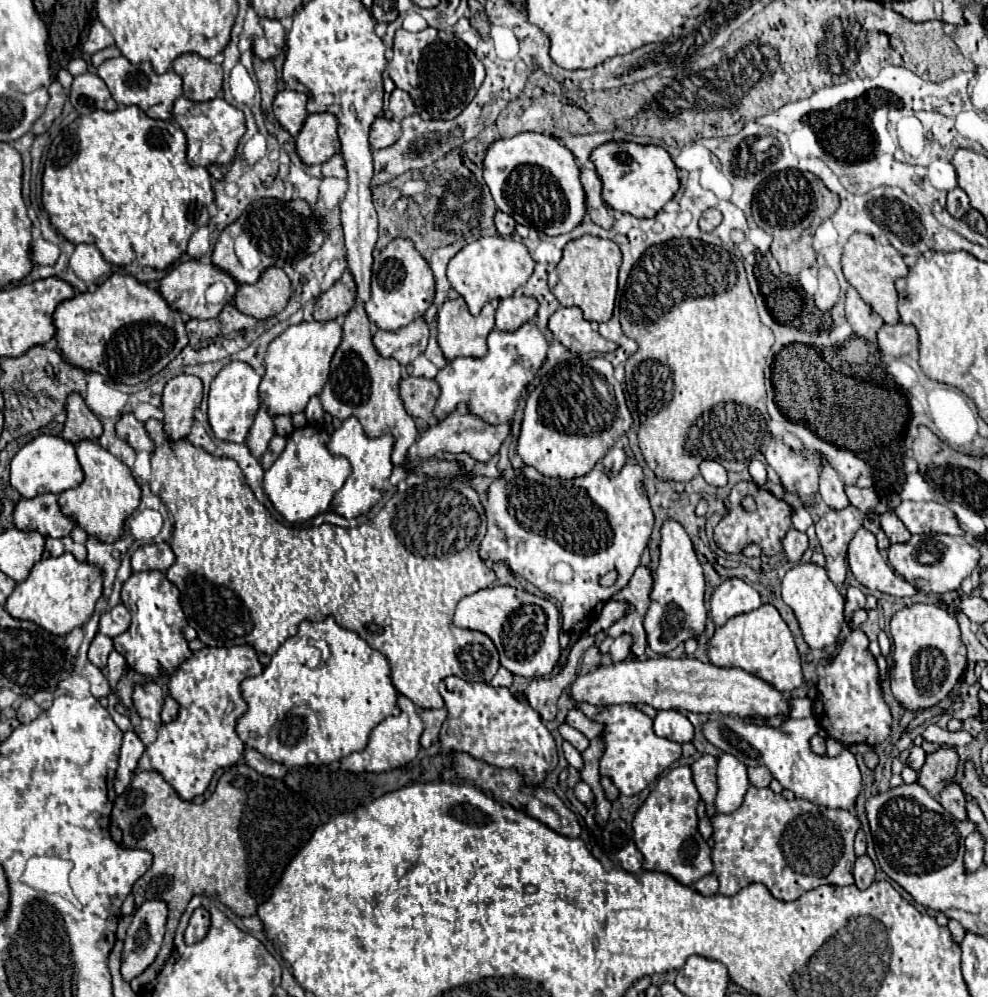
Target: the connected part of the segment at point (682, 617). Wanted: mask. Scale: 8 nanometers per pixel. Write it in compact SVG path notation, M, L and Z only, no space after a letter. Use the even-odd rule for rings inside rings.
M667 517L661 525L661 543L659 543L659 565L657 565L657 579L653 583L651 591L651 605L645 615L645 631L647 631L647 643L651 651L665 655L671 653L679 643L687 641L687 637L697 637L705 629L707 609L703 601L705 591L705 579L703 579L703 567L693 551L691 537L683 529L683 525Z

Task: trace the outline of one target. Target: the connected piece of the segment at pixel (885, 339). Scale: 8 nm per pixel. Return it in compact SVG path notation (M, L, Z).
M897 323L897 325L883 325L877 333L877 345L881 352L881 360L886 366L896 358L911 356L917 360L919 358L919 337L913 325Z

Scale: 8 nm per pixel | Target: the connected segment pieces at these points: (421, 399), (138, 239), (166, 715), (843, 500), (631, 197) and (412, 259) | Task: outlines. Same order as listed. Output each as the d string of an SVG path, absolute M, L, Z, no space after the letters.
M403 377L401 379L401 401L405 405L405 411L413 419L423 419L429 426L439 423L433 415L435 403L439 399L439 385L435 379L425 379L425 377Z
M119 107L115 111L93 111L91 115L77 117L63 133L59 133L47 153L45 159L45 173L43 173L43 207L49 213L51 225L65 235L67 241L73 245L89 243L101 251L103 259L113 265L129 265L139 263L141 267L155 267L155 269L167 269L171 263L175 263L187 249L187 241L199 227L205 227L209 223L209 207L213 203L213 187L211 187L211 175L205 167L191 167L187 163L187 137L181 131L181 127L175 121L157 121L147 117L139 107Z
M167 697L165 705L163 705L163 711L161 711L161 721L169 723L169 721L173 721L177 717L177 713L179 713L179 705L175 703L175 699Z
M823 467L821 471L821 483L819 483L819 493L823 497L823 501L831 507L831 509L845 509L849 505L849 499L845 495L845 487L843 481L837 479L837 471L833 467Z
M609 141L595 147L589 155L603 183L603 201L615 211L633 217L655 217L657 211L677 193L677 167L669 153L657 145L639 145L631 141Z
M397 237L393 239L373 263L373 281L371 281L371 299L365 303L369 319L385 331L395 331L409 325L413 319L421 317L435 297L435 279L429 263L415 249L411 239Z

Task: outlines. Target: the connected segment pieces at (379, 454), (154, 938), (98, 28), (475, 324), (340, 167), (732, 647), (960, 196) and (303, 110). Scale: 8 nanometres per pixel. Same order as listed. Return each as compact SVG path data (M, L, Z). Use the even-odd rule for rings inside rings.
M349 417L347 421L343 421L343 425L331 433L329 451L333 455L347 457L351 463L351 469L353 469L353 473L347 477L345 485L335 493L335 497L331 501L331 507L335 513L339 513L345 519L353 519L353 517L367 513L381 499L385 479L389 479L389 475L393 471L393 463L391 463L393 447L395 447L395 437L391 433L383 433L383 435L371 439L355 417Z
M161 899L143 901L133 913L121 957L121 975L125 981L141 975L155 961L163 943L165 921L167 903Z
M95 21L91 25L91 31L89 31L89 37L87 37L85 45L83 45L83 51L93 55L93 53L97 53L97 51L101 51L105 47L113 47L113 45L115 45L115 41L113 41L111 33L101 25L101 21Z
M463 297L443 303L443 307L439 309L439 315L437 315L437 341L439 341L439 347L445 355L445 359L483 357L487 353L487 335L491 333L493 325L495 325L495 309L491 303L487 303L477 317L469 313Z
M333 155L329 161L323 163L323 177L337 177L337 179L345 179L347 171L345 171L345 161L341 155Z
M761 605L755 611L731 617L723 627L715 629L707 645L707 657L717 667L737 667L743 669L767 683L775 689L789 693L803 685L799 653L793 641L793 635L787 623L781 619L779 611L773 605Z
M955 187L953 191L949 191L949 195L947 195L947 211L953 217L965 217L969 209L971 209L969 197L967 197L967 193L963 189Z
M279 91L275 101L273 101L273 113L277 117L277 121L283 125L283 129L287 129L291 135L297 135L307 119L307 101L309 97L305 93L299 91Z

